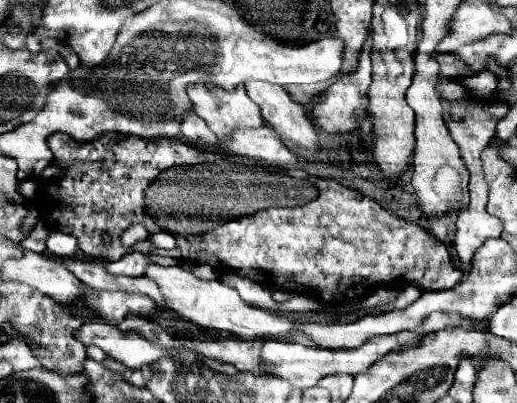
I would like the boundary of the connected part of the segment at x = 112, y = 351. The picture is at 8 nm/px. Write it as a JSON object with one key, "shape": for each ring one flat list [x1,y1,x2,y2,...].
{"shape":[[85,322,75,338,85,346,101,348,109,358,125,364,131,370,141,370,143,366,153,366,159,358,177,356,175,350,159,348,157,344,143,338,139,332,119,332,117,326,109,326,105,322]]}

